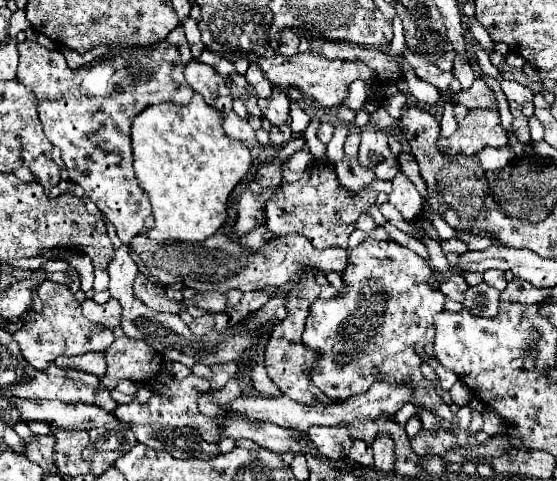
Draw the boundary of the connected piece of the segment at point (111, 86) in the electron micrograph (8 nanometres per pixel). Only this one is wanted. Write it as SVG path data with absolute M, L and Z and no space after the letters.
M31 40L19 44L19 52L21 60L17 80L35 94L41 106L37 112L39 120L43 122L45 136L53 146L61 148L63 160L69 170L69 178L85 190L85 196L91 198L97 204L97 208L107 216L107 220L117 228L117 236L123 240L123 244L129 244L129 240L143 230L143 222L151 214L149 196L139 186L133 172L131 122L137 114L141 114L141 110L145 110L145 106L161 102L173 102L183 106L193 98L193 90L183 76L185 66L179 60L179 50L167 42L159 42L155 46L149 46L145 52L137 50L111 54L107 58L97 58L97 62L85 64L75 70L67 66L65 57L59 50L49 50Z

